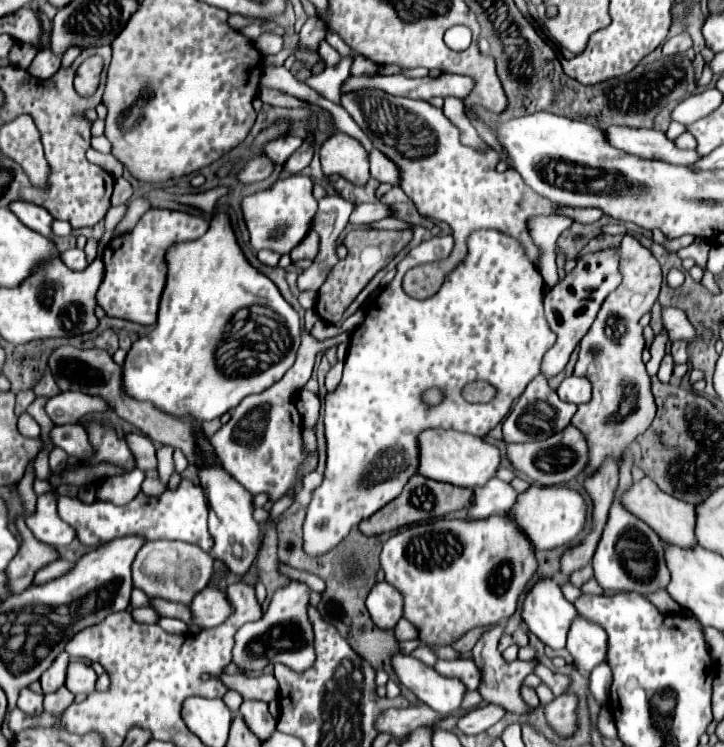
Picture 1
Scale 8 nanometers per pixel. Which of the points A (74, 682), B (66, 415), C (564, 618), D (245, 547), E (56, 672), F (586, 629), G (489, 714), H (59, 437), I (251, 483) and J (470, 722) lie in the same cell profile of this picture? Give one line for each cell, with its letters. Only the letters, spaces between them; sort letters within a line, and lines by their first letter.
A
B
C
D
E
F
G J
H
I

